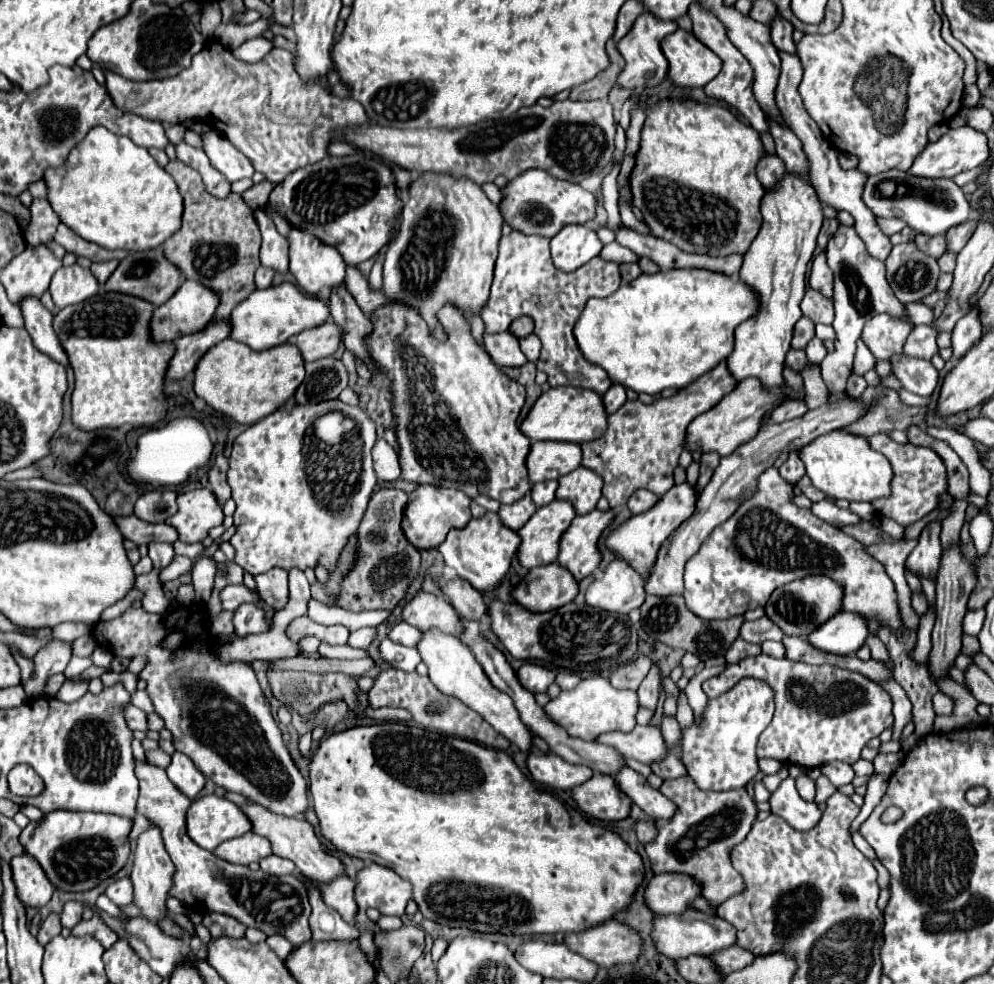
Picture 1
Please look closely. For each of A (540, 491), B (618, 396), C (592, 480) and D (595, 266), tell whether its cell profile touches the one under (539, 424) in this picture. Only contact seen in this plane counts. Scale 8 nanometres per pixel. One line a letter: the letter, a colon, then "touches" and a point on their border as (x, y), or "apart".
A: apart
B: touches (604, 406)
C: apart
D: touches (578, 387)

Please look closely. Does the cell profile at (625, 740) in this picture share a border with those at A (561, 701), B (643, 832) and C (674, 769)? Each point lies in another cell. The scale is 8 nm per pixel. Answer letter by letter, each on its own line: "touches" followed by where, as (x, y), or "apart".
A: touches (615, 730)
B: apart
C: touches (660, 760)

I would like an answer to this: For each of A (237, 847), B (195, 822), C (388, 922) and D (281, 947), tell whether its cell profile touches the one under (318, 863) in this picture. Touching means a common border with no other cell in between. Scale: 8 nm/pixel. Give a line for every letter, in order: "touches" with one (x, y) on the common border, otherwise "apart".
A: touches (266, 839)
B: touches (247, 817)
C: apart
D: apart

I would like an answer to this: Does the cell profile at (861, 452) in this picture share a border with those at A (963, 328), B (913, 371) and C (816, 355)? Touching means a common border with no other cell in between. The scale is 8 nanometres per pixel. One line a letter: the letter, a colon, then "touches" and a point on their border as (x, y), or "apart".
A: apart
B: apart
C: apart

